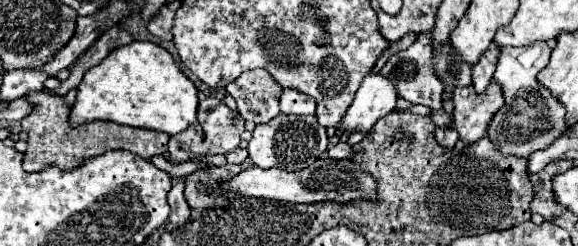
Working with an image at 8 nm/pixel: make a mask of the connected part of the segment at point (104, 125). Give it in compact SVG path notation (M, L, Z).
M48 90L40 92L30 92L26 100L32 104L32 112L22 118L22 130L28 134L28 150L24 152L22 168L36 172L42 170L46 164L60 166L62 170L72 170L76 168L84 158L104 154L108 150L124 148L130 152L136 152L138 156L150 160L154 154L162 154L168 148L168 134L154 132L154 130L142 130L142 128L128 128L128 126L118 126L114 122L86 122L82 126L70 126L68 114L70 106L64 102L64 96L52 94Z

